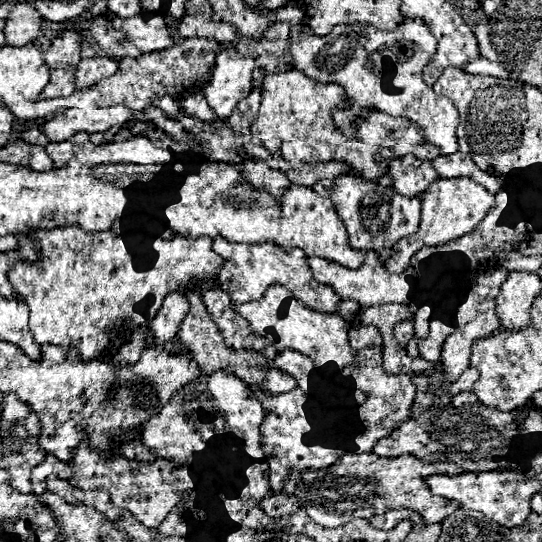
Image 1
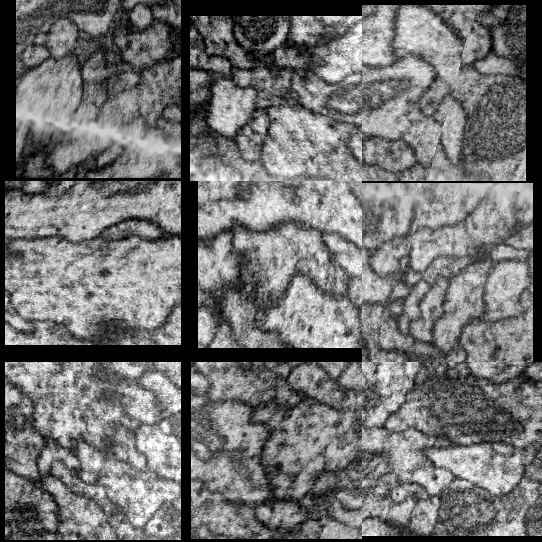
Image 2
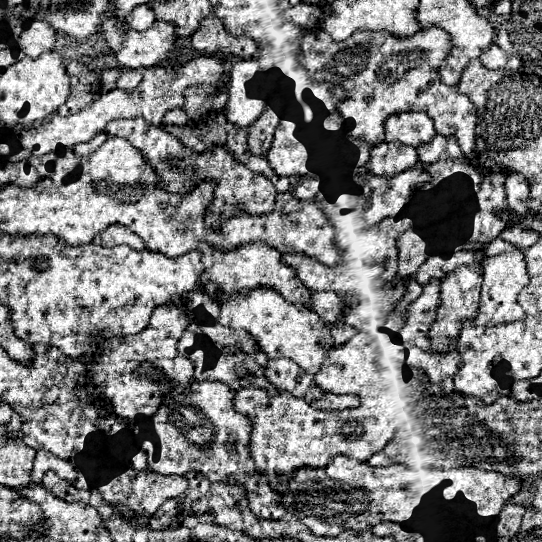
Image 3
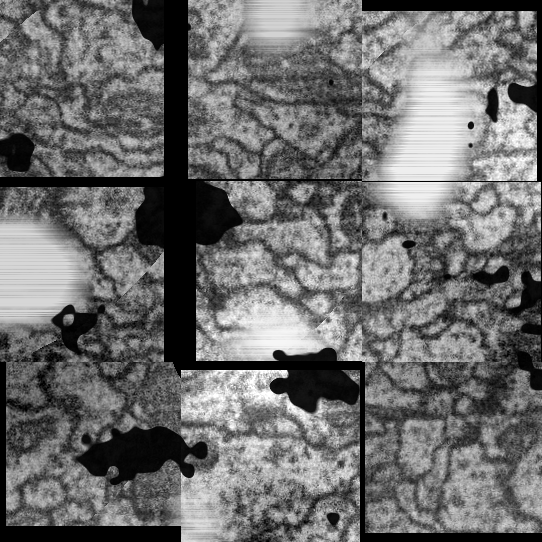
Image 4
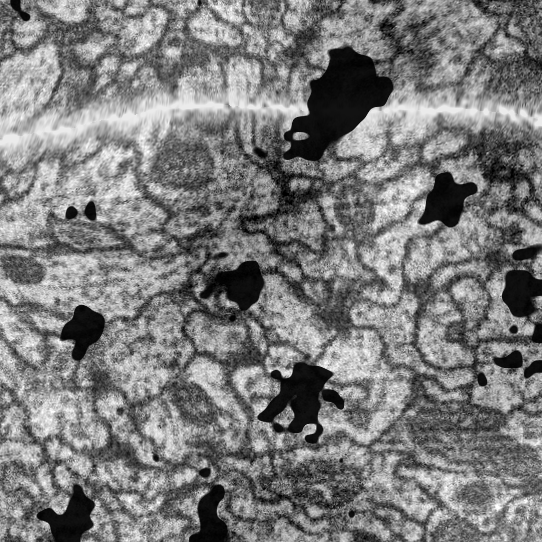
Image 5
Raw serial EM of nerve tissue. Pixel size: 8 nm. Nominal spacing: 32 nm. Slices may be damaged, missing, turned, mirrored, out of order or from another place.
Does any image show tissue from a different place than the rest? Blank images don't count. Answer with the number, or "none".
none

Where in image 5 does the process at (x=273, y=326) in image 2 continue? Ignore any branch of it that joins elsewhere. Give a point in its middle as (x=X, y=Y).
(x=282, y=310)

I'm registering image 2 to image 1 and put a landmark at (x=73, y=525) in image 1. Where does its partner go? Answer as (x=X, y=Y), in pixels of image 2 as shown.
(x=76, y=515)

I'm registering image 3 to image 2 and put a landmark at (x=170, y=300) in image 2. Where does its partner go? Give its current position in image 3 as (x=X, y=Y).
(x=153, y=305)

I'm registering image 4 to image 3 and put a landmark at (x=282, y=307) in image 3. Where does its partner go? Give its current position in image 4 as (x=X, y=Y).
(x=280, y=308)

